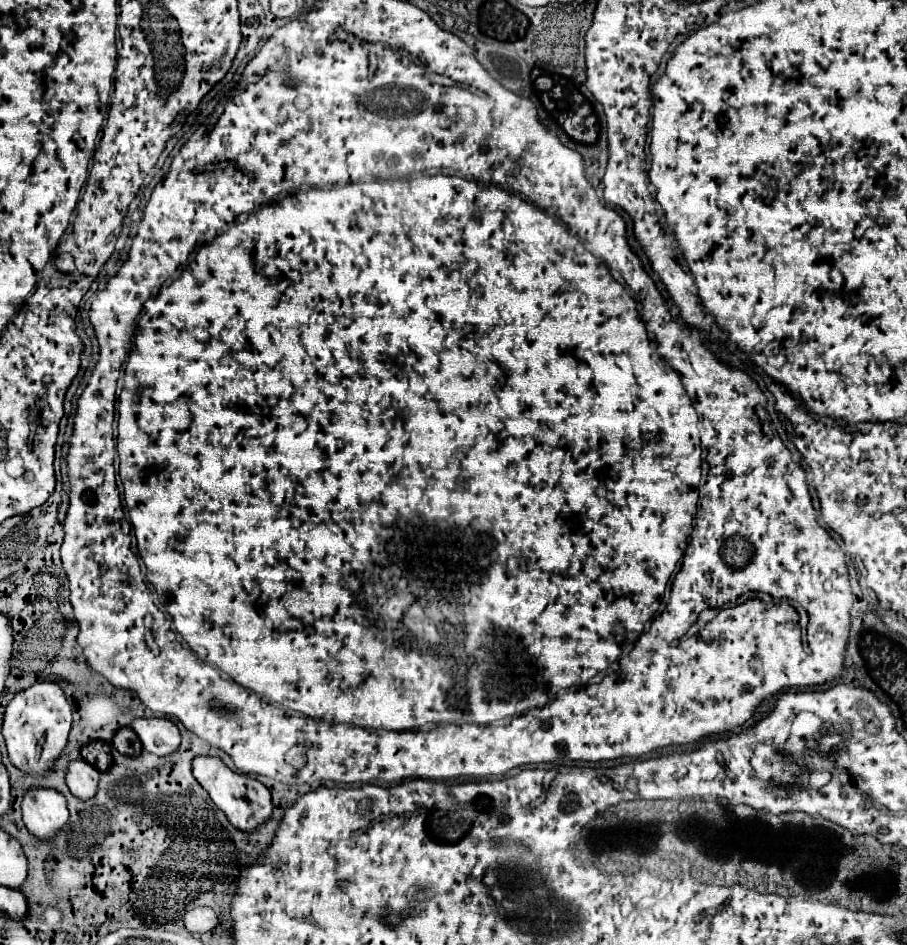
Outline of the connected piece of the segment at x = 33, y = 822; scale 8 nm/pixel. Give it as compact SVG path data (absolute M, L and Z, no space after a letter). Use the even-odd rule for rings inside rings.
M31 787L21 801L23 821L29 833L49 841L67 823L69 811L65 797L57 789Z

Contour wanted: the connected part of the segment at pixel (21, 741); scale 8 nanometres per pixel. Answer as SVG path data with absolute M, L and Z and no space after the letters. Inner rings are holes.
M35 683L29 689L15 693L3 715L3 739L7 745L9 759L23 773L47 773L53 761L61 755L67 745L71 731L71 705L65 699L63 689L57 683ZM39 749L39 757L37 757Z

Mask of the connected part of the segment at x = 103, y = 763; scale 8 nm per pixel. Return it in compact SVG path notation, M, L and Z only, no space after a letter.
M95 741L91 745L87 745L83 749L83 759L87 763L91 763L93 767L97 767L99 771L105 771L111 767L111 745L109 743L103 743L103 741Z

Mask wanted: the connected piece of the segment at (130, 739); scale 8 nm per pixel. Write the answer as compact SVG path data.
M131 727L119 729L119 731L115 733L115 737L111 739L111 745L113 745L119 753L129 755L129 757L137 757L137 755L143 751L143 747L141 747L141 743L139 743L139 737L133 733Z

